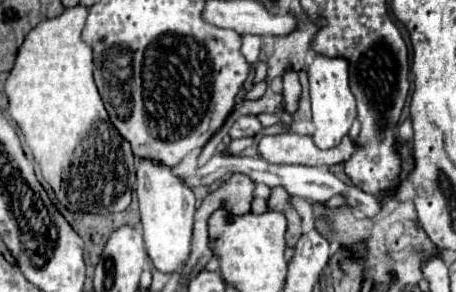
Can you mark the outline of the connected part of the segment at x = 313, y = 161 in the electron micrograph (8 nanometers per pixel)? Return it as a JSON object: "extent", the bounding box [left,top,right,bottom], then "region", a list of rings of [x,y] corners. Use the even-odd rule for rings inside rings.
{"extent":[259,133,355,167],"region":[[[281,133],[263,137],[259,141],[259,153],[269,163],[297,163],[297,165],[309,165],[309,167],[323,167],[323,165],[335,165],[339,163],[339,155],[353,155],[355,141],[347,135],[343,141],[327,151],[321,151],[313,137],[309,135],[297,135],[297,133]]]}

